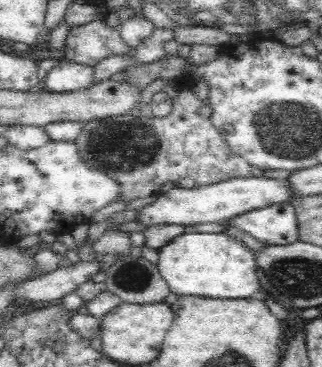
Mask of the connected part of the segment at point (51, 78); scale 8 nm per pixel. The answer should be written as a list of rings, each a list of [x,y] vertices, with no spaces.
[[[64,57],[48,72],[40,87],[47,92],[79,91],[93,85],[91,77],[93,66],[75,63]]]

